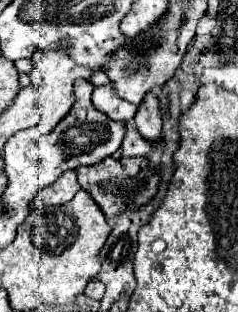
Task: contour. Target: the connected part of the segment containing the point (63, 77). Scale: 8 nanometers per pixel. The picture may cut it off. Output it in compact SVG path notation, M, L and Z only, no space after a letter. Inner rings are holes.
M38 49L38 53L34 53L32 56L32 62L30 80L38 95L38 107L42 109L42 121L38 123L38 129L42 134L49 134L54 129L54 125L58 125L58 121L70 111L70 105L74 103L74 95L72 95L74 81L78 77L90 79L92 71L76 65L66 53L62 53L62 49L58 49L58 51L40 51Z

